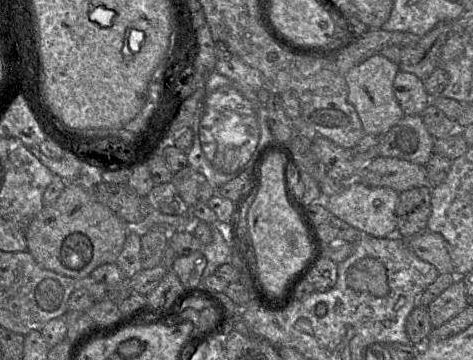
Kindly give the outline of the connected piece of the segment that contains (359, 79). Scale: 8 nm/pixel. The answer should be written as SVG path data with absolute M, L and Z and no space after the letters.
M376 53L344 74L348 101L355 108L365 134L381 136L405 115L393 89L393 82L399 71L395 63Z

